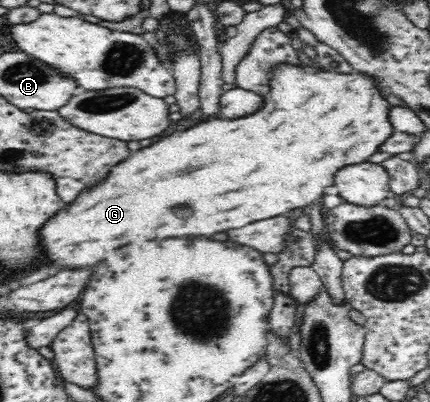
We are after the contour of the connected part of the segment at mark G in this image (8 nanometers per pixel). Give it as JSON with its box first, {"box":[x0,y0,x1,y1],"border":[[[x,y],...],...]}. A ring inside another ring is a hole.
{"box":[40,64,394,271],"border":[[[280,64],[272,74],[272,89],[268,93],[268,97],[264,99],[264,107],[250,115],[250,117],[240,117],[240,119],[212,119],[212,121],[204,121],[188,131],[176,131],[160,141],[156,141],[150,147],[144,147],[136,153],[132,153],[126,161],[122,161],[120,165],[112,167],[108,177],[96,185],[92,185],[90,189],[84,189],[76,201],[72,201],[72,205],[68,205],[66,209],[62,209],[62,213],[56,213],[52,219],[48,219],[48,225],[44,225],[40,229],[40,247],[42,247],[42,269],[50,271],[50,269],[60,269],[64,265],[70,269],[84,269],[84,267],[92,267],[98,265],[102,261],[102,255],[110,253],[110,249],[118,249],[118,247],[126,247],[126,245],[134,245],[134,247],[144,247],[152,241],[166,239],[166,237],[188,237],[188,235],[214,235],[214,233],[222,233],[226,229],[238,229],[243,225],[251,224],[252,221],[260,221],[266,218],[276,217],[280,215],[288,215],[296,209],[301,209],[312,204],[312,201],[322,198],[325,194],[322,189],[334,186],[334,175],[338,169],[347,166],[357,165],[368,162],[368,158],[382,146],[382,143],[392,136],[394,131],[390,120],[388,120],[388,107],[390,104],[382,99],[382,95],[378,91],[374,91],[378,87],[378,83],[368,77],[368,75],[342,75],[342,73],[332,73],[332,71],[320,71],[320,73],[308,73],[304,71],[304,66],[296,66],[292,64]],[[118,235],[126,235],[126,241],[114,241]]]}

